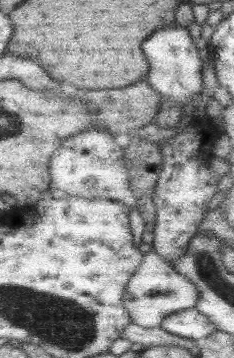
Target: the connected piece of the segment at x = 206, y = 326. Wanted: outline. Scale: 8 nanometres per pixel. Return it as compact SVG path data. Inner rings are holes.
M187 308L166 315L158 327L173 335L198 342L218 330L197 308Z

